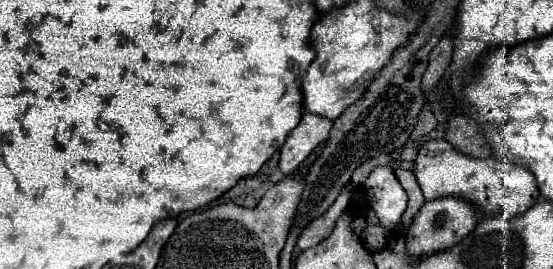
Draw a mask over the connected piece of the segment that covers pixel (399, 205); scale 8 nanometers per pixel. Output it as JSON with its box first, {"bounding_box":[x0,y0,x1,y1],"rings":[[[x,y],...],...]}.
{"bounding_box":[364,166,408,230],"rings":[[[388,166],[372,168],[364,182],[364,192],[368,196],[368,206],[374,208],[382,226],[386,226],[388,230],[398,226],[400,216],[406,210],[408,196],[396,174]]]}

